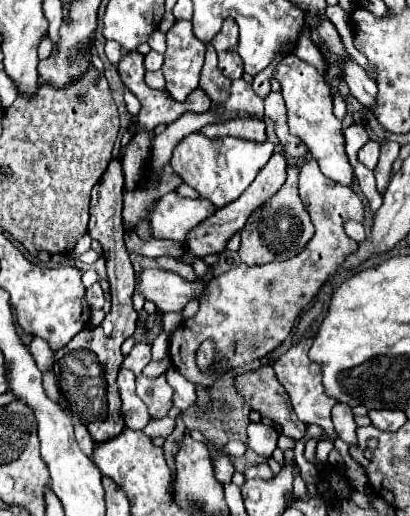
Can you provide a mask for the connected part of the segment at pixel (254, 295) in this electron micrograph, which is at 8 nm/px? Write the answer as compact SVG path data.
M310 159L300 167L300 197L316 227L316 233L308 241L306 249L286 261L272 261L254 267L238 263L228 273L214 277L202 295L198 313L184 319L172 331L168 343L170 361L188 381L204 387L214 385L214 369L210 373L200 373L194 361L198 345L206 339L216 343L222 359L228 357L230 371L260 359L278 347L292 333L296 319L304 313L304 309L308 309L328 275L332 275L358 249L358 243L344 233L344 221L364 219L362 201L350 187L322 175L318 163Z

